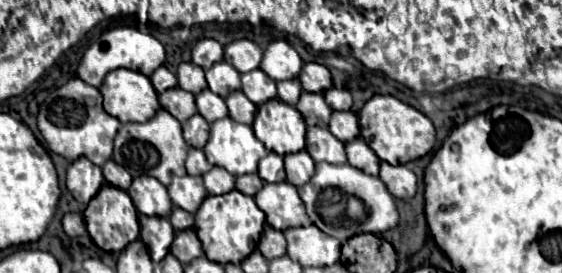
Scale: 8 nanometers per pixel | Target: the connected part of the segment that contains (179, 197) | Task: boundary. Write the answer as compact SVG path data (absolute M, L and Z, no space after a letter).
M182 175L172 179L168 187L168 195L172 195L172 203L188 213L196 213L200 203L206 199L208 191L202 183L202 177L192 177L192 175Z

